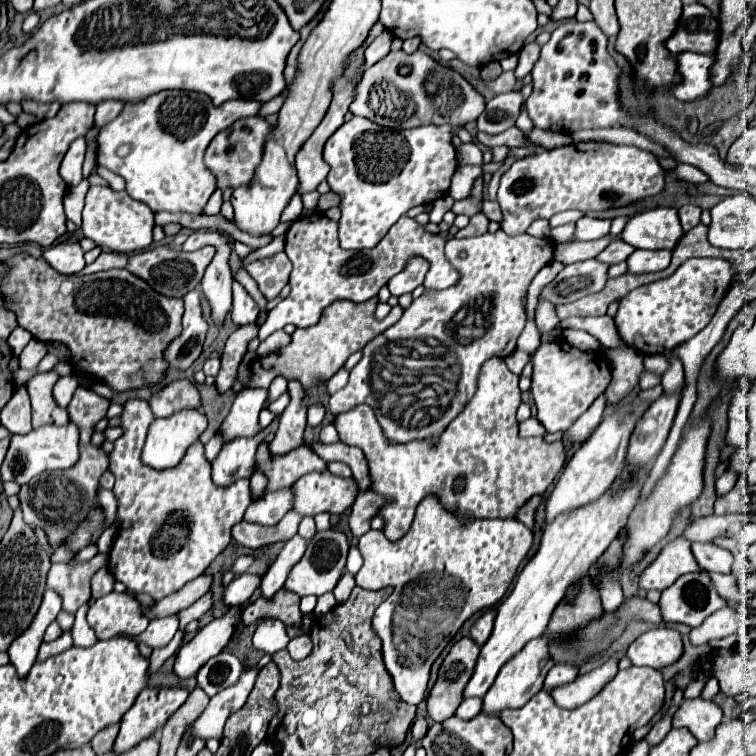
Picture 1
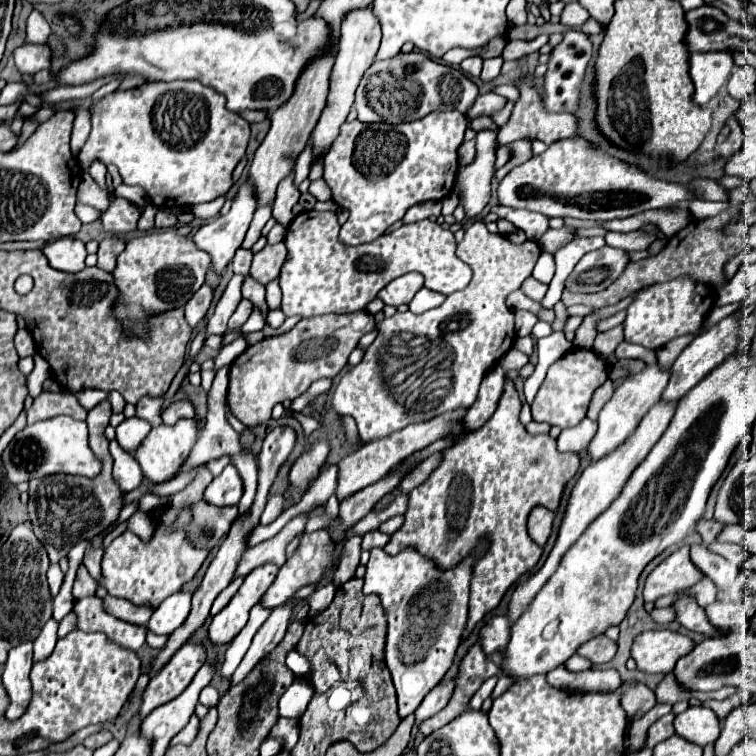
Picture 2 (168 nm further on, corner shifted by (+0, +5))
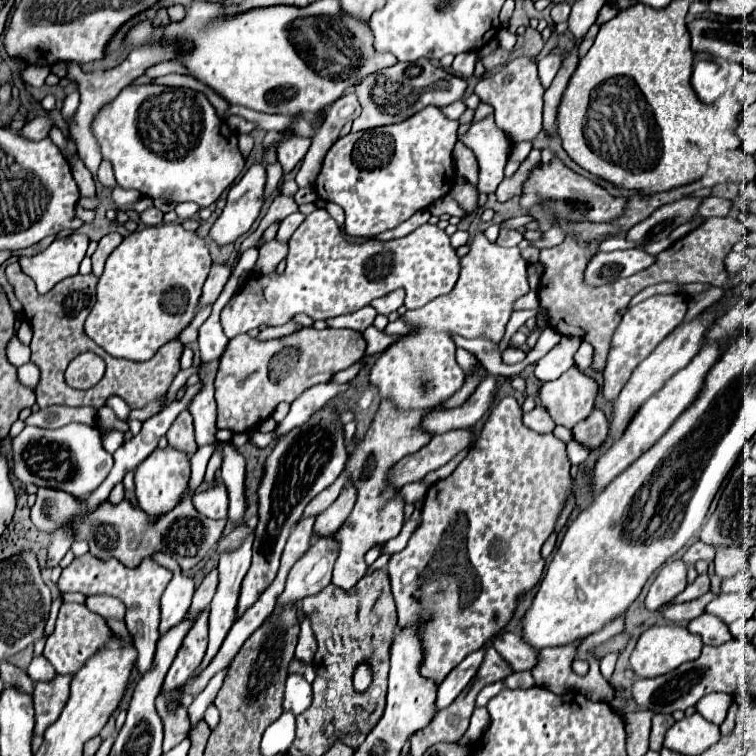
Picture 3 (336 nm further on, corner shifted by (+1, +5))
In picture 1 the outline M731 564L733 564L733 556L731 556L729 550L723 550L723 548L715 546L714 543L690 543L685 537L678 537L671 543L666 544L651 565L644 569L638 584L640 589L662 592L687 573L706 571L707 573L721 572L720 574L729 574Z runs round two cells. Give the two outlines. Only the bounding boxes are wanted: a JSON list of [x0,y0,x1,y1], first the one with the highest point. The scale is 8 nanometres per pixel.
[[640,537,702,592],[690,543,733,574]]

